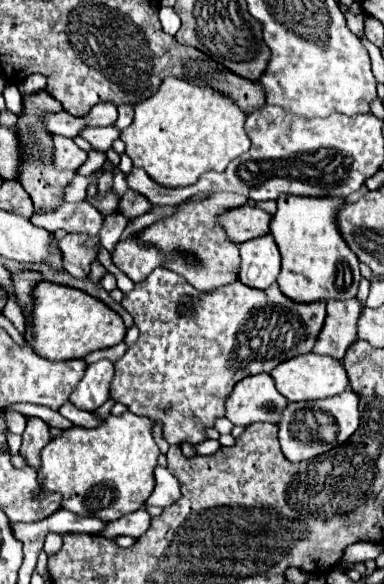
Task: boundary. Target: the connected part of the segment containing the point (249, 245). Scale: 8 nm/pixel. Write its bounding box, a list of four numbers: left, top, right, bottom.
[238,234,280,288]

